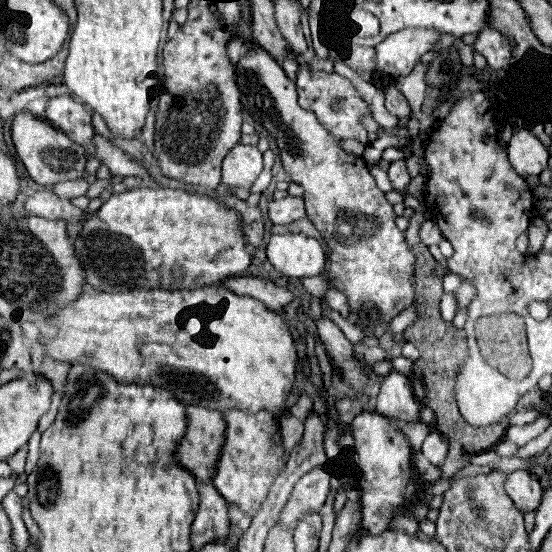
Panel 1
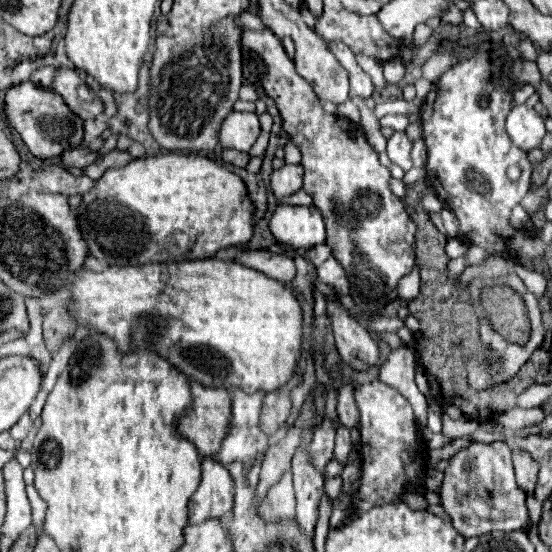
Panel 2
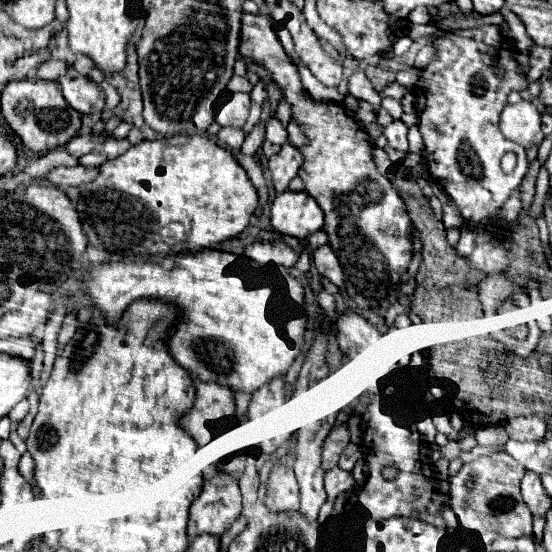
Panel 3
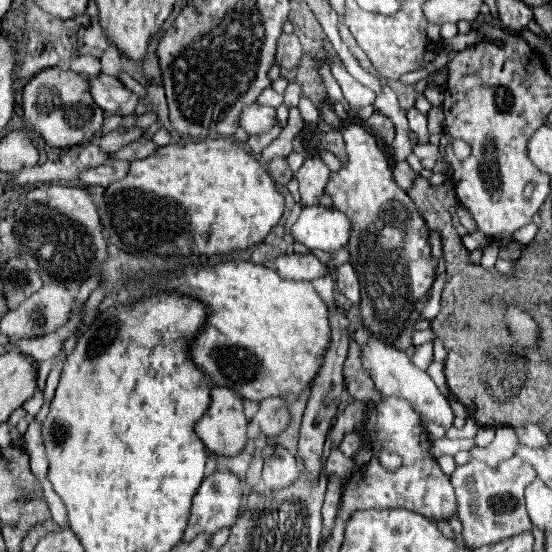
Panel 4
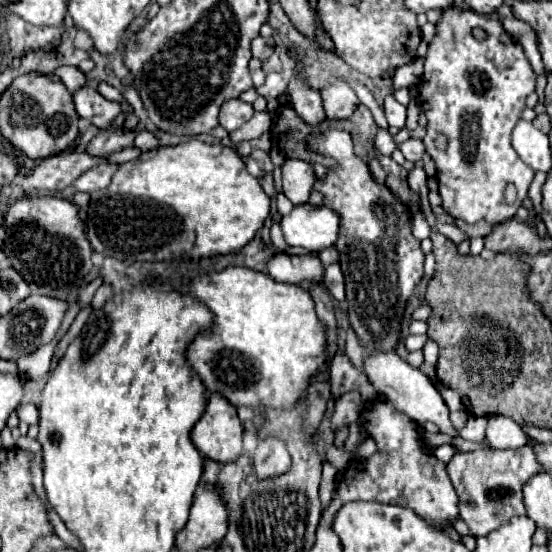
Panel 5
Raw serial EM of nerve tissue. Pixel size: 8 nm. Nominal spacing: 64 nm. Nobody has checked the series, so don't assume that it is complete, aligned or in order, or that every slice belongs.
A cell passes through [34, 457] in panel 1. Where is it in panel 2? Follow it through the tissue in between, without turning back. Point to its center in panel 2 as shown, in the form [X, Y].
[36, 409]

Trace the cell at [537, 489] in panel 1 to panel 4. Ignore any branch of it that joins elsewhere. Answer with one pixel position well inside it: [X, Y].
[541, 502]

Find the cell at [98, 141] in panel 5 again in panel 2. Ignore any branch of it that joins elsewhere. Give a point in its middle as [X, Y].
[80, 157]

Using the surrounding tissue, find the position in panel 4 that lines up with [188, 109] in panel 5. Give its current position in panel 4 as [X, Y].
[210, 105]

